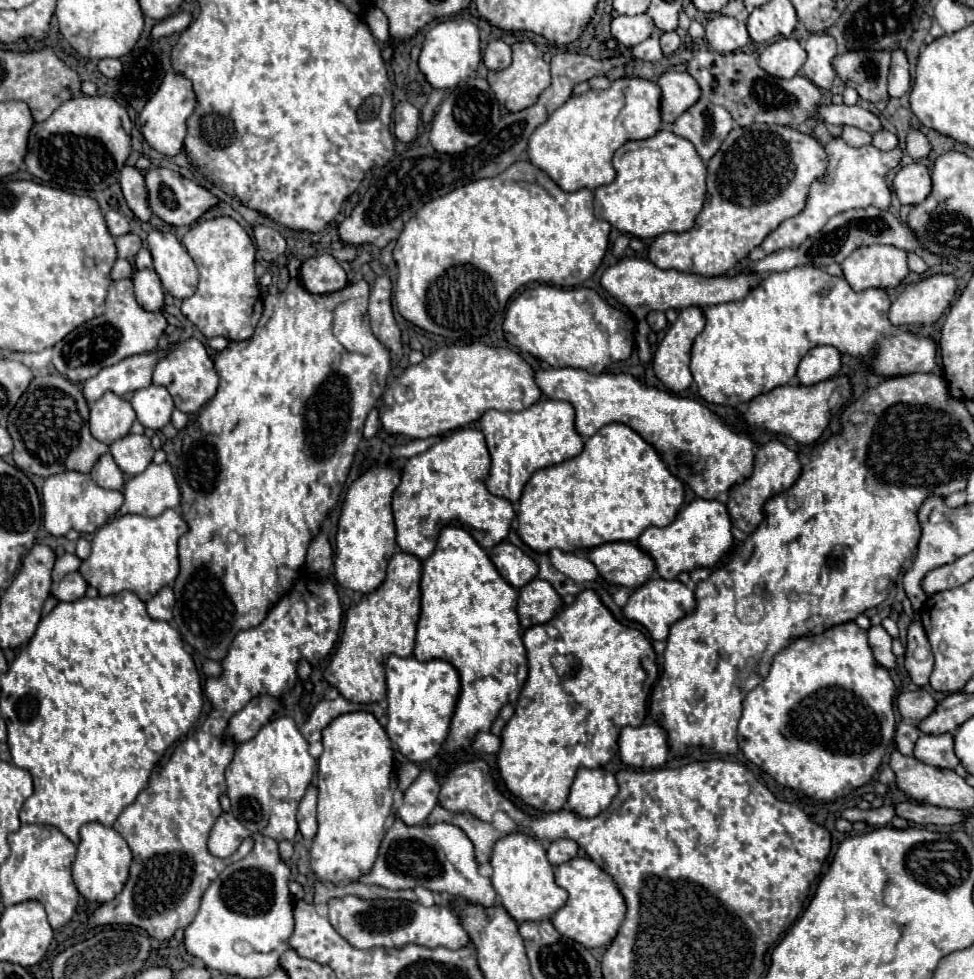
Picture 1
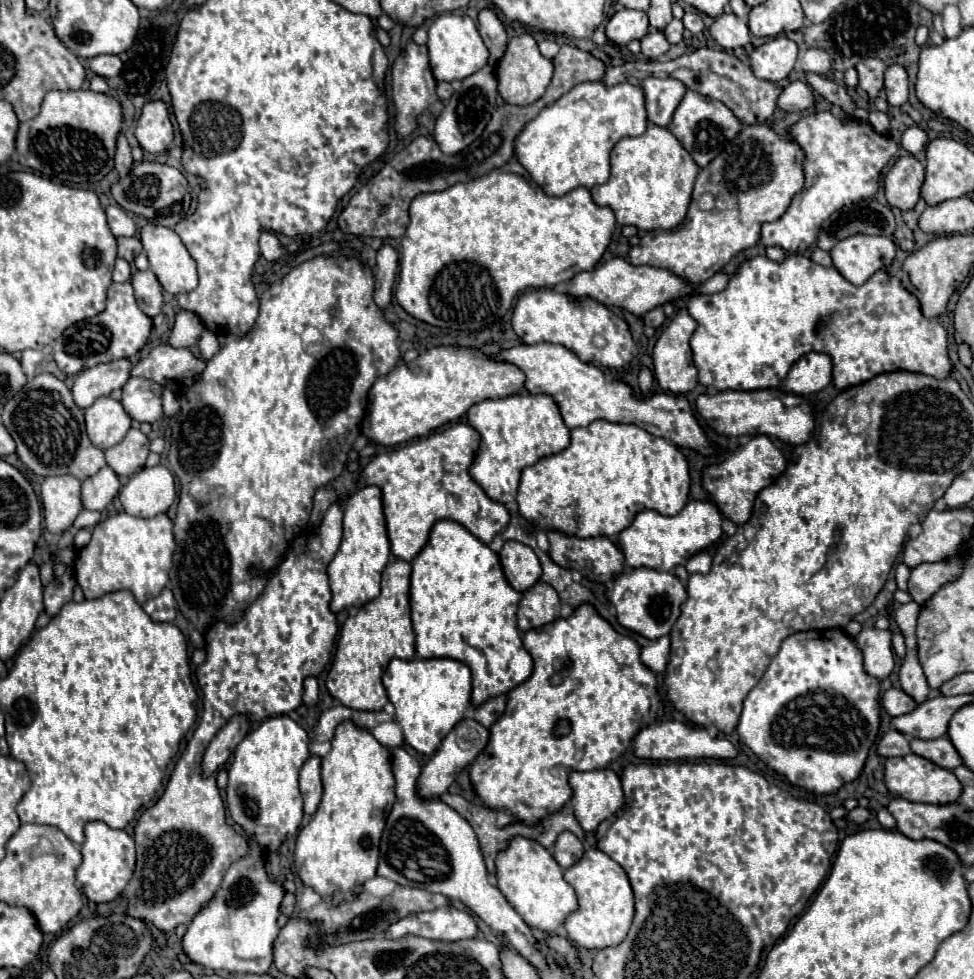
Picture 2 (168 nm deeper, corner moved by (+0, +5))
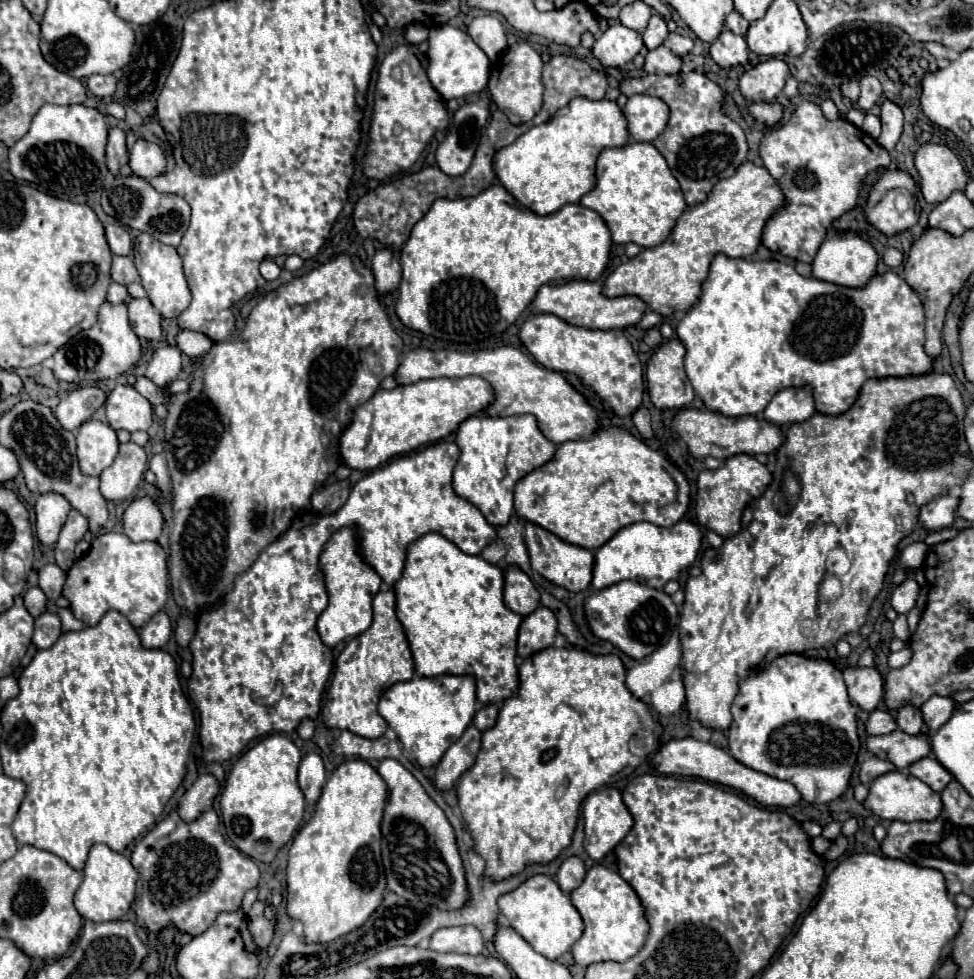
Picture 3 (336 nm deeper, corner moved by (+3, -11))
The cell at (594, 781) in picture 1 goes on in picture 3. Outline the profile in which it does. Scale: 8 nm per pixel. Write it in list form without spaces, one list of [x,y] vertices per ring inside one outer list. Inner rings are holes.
[[[616,788],[608,790],[596,790],[586,796],[582,804],[582,818],[584,818],[584,848],[592,860],[604,858],[608,852],[614,850],[614,846],[630,832],[634,820],[628,808],[622,802],[622,794]]]

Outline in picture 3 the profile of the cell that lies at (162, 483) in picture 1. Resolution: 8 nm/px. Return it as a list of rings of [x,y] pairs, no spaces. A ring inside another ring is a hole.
[[[152,496],[136,498],[122,514],[122,526],[132,542],[158,540],[164,526],[164,516]]]

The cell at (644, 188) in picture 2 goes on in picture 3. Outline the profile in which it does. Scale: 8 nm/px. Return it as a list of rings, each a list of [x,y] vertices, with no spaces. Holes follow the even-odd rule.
[[[630,142],[622,148],[602,150],[596,162],[596,180],[596,188],[588,192],[580,204],[604,218],[616,244],[634,242],[642,248],[662,244],[686,210],[680,184],[654,144]]]

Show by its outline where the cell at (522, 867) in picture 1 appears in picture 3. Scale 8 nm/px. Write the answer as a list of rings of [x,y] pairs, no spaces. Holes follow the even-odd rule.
[[[544,874],[530,876],[516,890],[506,892],[498,900],[500,914],[508,920],[508,924],[542,956],[556,960],[564,952],[572,948],[572,944],[582,936],[584,924],[578,910],[570,902],[570,894],[562,892],[554,878]]]

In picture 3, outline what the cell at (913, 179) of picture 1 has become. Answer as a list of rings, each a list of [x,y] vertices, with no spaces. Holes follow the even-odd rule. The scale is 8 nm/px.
[[[886,170],[880,180],[872,186],[870,194],[868,194],[868,202],[864,206],[866,218],[870,224],[874,224],[880,232],[884,232],[886,236],[890,234],[900,234],[908,228],[912,228],[918,222],[918,212],[916,212],[916,182],[908,172],[902,170]],[[900,198],[906,198],[906,208],[898,206]]]

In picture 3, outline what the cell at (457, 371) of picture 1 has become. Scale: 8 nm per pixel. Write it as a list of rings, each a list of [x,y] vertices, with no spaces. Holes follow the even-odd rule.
[[[478,376],[466,378],[436,378],[402,384],[394,390],[378,390],[366,404],[354,410],[350,426],[340,436],[342,462],[354,470],[372,470],[386,464],[394,456],[418,450],[420,446],[434,444],[470,416],[484,414],[494,402],[492,386]]]

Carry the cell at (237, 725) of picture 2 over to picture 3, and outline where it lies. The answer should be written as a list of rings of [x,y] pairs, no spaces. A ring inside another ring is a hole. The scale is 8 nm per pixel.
[[[200,774],[198,780],[186,790],[186,794],[182,796],[180,800],[180,816],[186,820],[186,822],[192,822],[196,820],[202,812],[210,810],[212,808],[212,802],[216,798],[220,790],[220,784],[218,784],[218,778],[214,774]]]

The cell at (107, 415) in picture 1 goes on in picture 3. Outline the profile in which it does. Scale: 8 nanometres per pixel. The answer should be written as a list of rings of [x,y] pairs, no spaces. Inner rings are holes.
[[[88,420],[78,428],[78,460],[80,468],[88,476],[98,476],[108,468],[118,454],[118,436],[116,430],[100,420]]]

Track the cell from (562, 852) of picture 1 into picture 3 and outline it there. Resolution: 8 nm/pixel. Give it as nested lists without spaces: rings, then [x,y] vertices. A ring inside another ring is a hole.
[[[570,856],[566,858],[560,868],[558,868],[558,884],[564,892],[572,892],[574,888],[578,888],[584,880],[584,874],[586,874],[586,866],[584,862],[578,858],[578,856]]]

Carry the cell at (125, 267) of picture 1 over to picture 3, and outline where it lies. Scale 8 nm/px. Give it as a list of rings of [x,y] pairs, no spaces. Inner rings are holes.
[[[112,282],[112,284],[108,286],[108,302],[120,304],[120,302],[128,302],[128,300],[130,300],[130,294],[128,294],[128,290],[126,290],[124,284]]]

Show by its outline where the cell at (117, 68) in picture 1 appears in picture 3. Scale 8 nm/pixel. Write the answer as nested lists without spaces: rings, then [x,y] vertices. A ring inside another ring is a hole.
[[[94,74],[94,76],[88,78],[88,88],[90,88],[90,92],[92,92],[94,96],[98,96],[98,98],[108,98],[108,96],[112,96],[114,90],[116,90],[116,78],[114,78],[112,74],[106,74],[106,76]]]

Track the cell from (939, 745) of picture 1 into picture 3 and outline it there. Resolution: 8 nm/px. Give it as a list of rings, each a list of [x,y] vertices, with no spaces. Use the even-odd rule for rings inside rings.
[[[926,756],[926,758],[910,764],[908,772],[912,776],[920,778],[924,784],[928,784],[934,792],[942,792],[942,788],[952,780],[952,774],[934,756]]]

